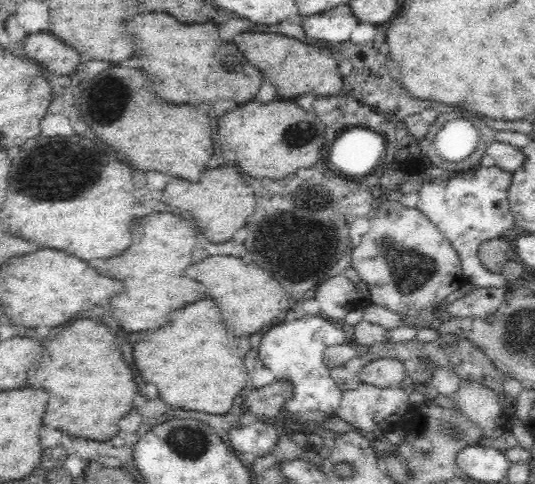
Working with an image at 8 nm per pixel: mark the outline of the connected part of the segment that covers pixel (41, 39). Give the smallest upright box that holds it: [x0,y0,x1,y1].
[24,32,83,76]

